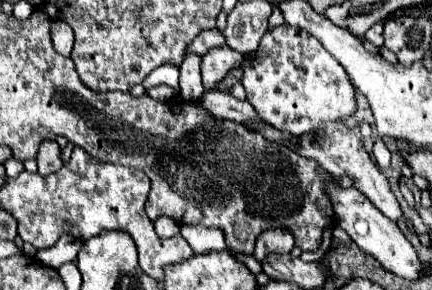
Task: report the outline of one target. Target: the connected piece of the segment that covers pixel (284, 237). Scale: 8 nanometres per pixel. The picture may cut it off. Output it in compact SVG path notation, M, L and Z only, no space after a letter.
M266 230L256 240L254 258L260 262L264 260L264 256L268 256L268 252L290 254L292 248L294 248L294 238L288 230Z

